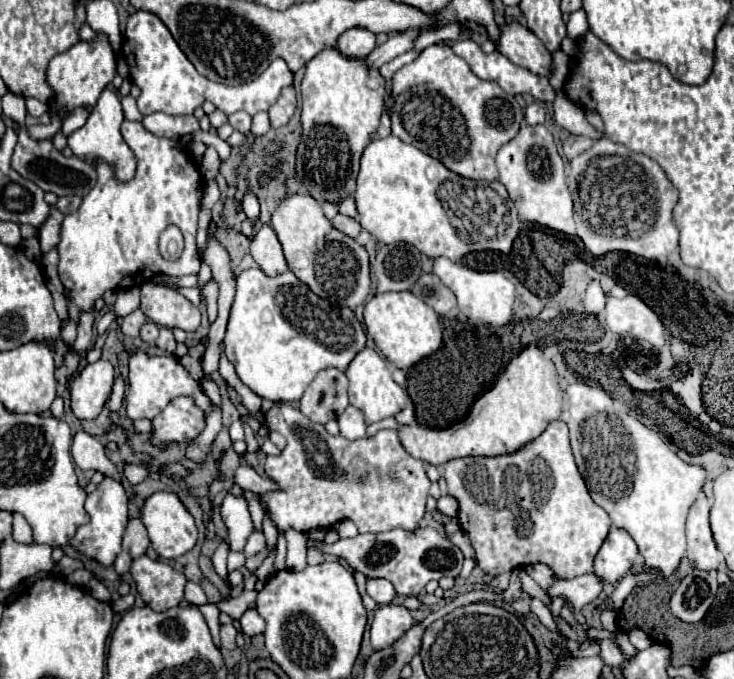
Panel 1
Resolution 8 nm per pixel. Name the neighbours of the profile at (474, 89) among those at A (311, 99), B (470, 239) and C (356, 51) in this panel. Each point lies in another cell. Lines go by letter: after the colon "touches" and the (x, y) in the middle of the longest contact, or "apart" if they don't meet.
A: touches (383, 100)
B: touches (439, 160)
C: apart

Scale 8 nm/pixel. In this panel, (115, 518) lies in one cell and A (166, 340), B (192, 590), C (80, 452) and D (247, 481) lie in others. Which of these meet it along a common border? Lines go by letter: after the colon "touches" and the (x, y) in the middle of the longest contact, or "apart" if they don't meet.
A: apart
B: apart
C: touches (113, 477)
D: apart

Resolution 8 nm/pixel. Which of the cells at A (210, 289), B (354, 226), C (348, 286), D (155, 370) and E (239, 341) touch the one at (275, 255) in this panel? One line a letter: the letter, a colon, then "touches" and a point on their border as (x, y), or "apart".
A: apart
B: apart
C: touches (280, 244)
D: apart
E: touches (266, 273)

